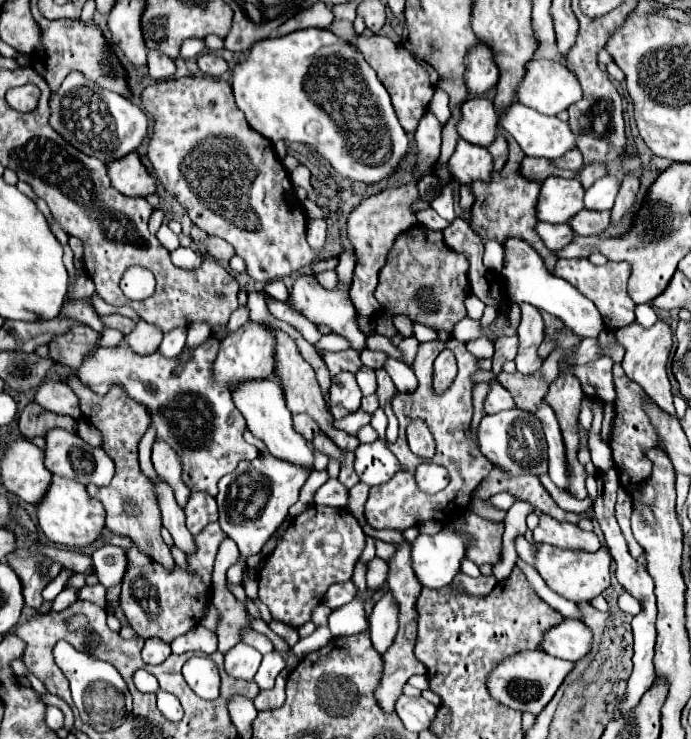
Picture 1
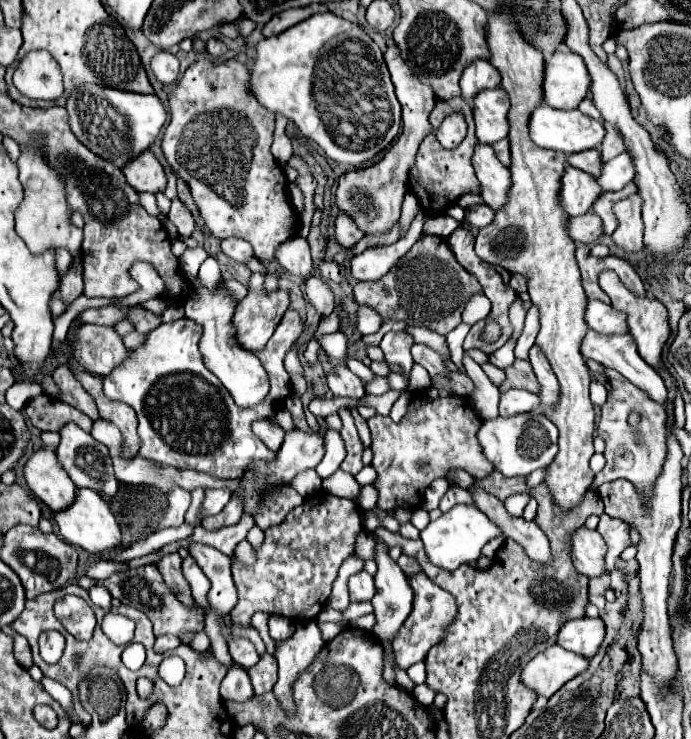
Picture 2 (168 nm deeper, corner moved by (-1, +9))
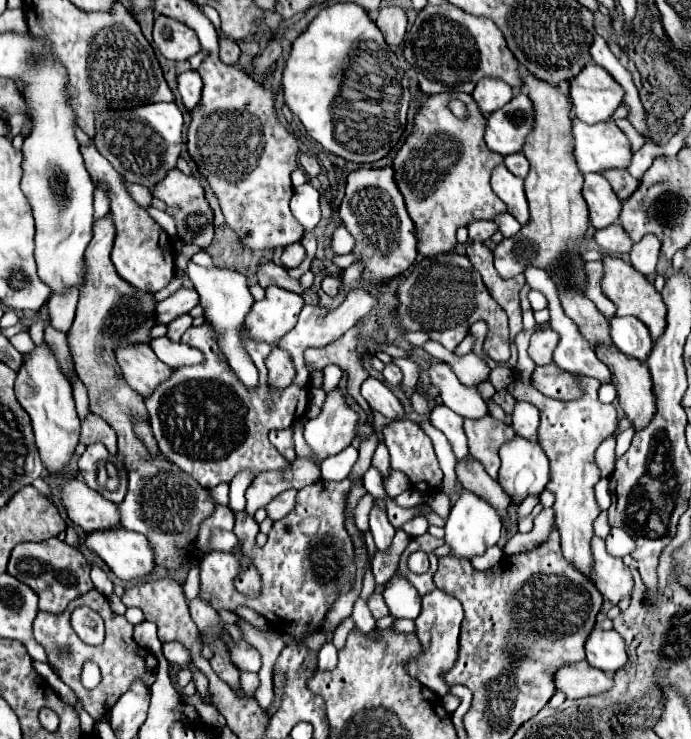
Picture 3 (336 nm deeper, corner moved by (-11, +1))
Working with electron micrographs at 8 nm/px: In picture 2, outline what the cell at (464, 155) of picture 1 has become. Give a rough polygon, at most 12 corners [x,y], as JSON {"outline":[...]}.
{"outline":[[476,144],[472,166],[480,196],[492,210],[502,208],[510,172],[490,144]]}

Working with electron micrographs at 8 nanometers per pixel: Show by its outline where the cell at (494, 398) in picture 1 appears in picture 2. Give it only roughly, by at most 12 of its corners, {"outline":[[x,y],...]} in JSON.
{"outline":[[526,390],[500,392],[500,416],[534,412]]}

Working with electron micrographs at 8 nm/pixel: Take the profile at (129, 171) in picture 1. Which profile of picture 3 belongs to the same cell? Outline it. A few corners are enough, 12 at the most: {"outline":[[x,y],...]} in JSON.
{"outline":[[178,168],[151,193],[164,200],[180,240],[202,250],[214,212],[202,182]]}

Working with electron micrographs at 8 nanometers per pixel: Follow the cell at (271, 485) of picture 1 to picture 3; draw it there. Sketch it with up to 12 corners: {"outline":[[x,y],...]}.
{"outline":[[344,388],[326,392],[304,426],[320,464],[358,436],[358,414]]}

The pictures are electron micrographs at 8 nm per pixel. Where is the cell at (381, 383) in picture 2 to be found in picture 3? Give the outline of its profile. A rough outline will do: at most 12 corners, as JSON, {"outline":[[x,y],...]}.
{"outline":[[396,360],[404,372],[402,388],[416,388],[422,366]]}

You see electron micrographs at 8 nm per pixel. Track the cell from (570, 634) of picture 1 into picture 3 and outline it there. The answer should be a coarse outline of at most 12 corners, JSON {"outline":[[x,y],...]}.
{"outline":[[592,630],[590,666],[614,674],[628,662],[616,630]]}

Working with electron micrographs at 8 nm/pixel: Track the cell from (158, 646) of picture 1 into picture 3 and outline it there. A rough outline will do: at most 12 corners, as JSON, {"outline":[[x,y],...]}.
{"outline":[[180,642],[162,644],[162,654],[172,664],[188,666],[190,654]]}

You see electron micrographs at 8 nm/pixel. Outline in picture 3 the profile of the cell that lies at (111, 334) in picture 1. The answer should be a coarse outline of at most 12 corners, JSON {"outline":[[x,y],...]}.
{"outline":[[154,338],[150,346],[170,368],[204,362],[202,350],[170,338]]}

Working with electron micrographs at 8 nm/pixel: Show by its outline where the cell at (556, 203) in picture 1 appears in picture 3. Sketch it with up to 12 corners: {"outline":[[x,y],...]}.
{"outline":[[584,174],[582,196],[596,230],[620,216],[620,198],[602,174]]}

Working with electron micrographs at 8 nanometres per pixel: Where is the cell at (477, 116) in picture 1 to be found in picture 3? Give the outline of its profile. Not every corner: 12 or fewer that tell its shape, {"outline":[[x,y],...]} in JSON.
{"outline":[[528,94],[488,118],[486,144],[522,152],[534,128]]}

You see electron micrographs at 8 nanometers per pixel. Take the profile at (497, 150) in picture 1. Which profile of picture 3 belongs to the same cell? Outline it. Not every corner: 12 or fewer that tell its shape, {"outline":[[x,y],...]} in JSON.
{"outline":[[522,152],[506,156],[506,166],[514,176],[526,178],[530,170]]}

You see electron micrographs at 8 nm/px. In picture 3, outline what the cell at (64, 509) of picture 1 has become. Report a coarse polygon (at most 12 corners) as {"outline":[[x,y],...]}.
{"outline":[[126,528],[92,532],[84,546],[126,582],[156,568],[148,538]]}

